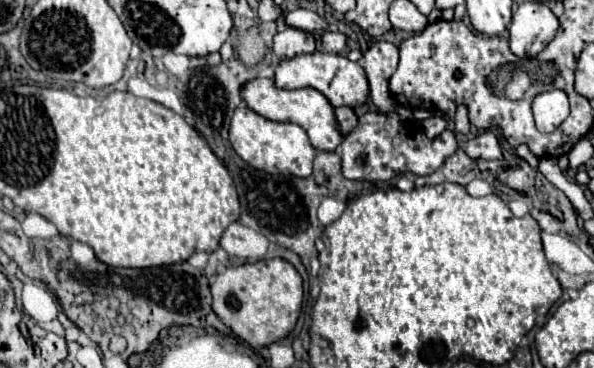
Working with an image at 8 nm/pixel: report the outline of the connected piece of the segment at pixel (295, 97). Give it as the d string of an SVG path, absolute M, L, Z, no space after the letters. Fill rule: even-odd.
M253 78L245 84L241 84L241 98L245 100L249 110L261 114L267 120L299 124L307 132L315 150L335 150L337 144L343 140L339 130L337 130L337 122L335 122L335 116L333 116L333 106L315 88L283 90L283 88L275 86L273 78Z

